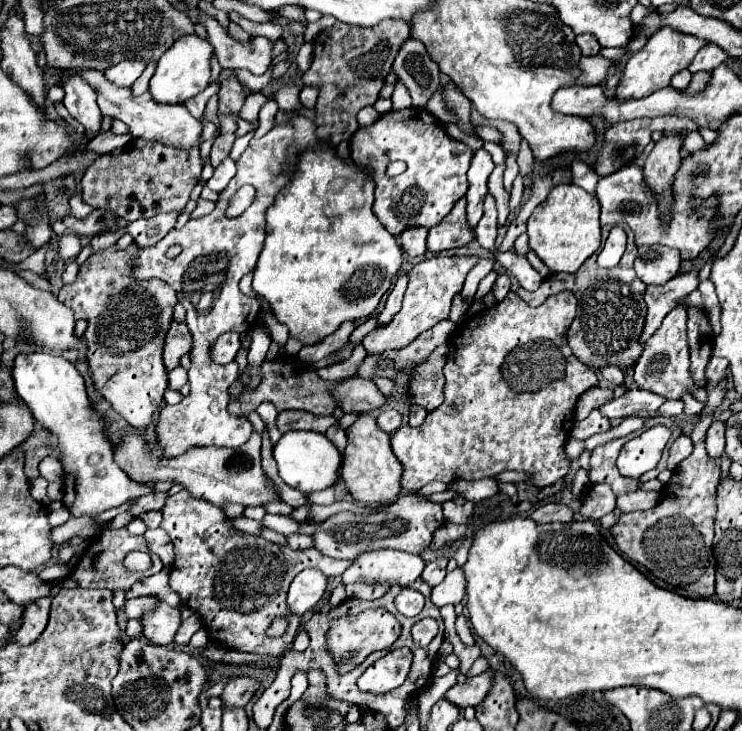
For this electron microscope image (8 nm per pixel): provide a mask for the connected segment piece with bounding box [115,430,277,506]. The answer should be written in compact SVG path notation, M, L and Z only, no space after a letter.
M255 430L239 448L191 448L183 456L161 460L159 450L147 448L147 442L137 434L127 434L121 442L121 446L115 450L115 462L121 466L121 470L135 482L141 484L153 484L163 480L175 480L177 484L185 486L193 496L205 498L215 506L221 506L225 502L239 502L243 506L259 506L261 502L277 498L275 492L265 484L265 472L259 468L261 458L261 434Z

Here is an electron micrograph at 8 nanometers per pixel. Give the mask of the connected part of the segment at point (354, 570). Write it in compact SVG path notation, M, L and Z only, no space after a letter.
M369 550L359 554L345 570L345 584L399 584L407 586L423 572L423 560L401 550Z

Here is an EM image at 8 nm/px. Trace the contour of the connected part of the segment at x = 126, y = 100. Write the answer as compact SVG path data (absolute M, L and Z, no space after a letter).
M61 70L59 72L59 80L57 84L63 82L63 78L67 78L69 74L81 74L81 78L85 82L89 82L89 86L93 86L93 90L97 92L97 104L101 108L101 112L105 116L117 118L121 122L125 122L129 126L129 134L133 138L147 138L147 140L155 140L161 142L165 146L175 146L175 148L193 148L193 146L201 146L201 122L195 120L185 106L177 104L177 106L161 106L157 102L153 102L151 94L141 94L141 96L133 96L129 88L119 88L113 86L113 82L109 82L105 78L103 72L99 70Z

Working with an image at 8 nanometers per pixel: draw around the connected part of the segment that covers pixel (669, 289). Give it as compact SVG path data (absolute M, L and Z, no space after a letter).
M691 270L687 274L675 276L663 286L647 286L645 302L647 302L647 320L645 330L641 334L641 342L649 340L651 334L659 328L661 320L693 290L699 286L699 270Z

